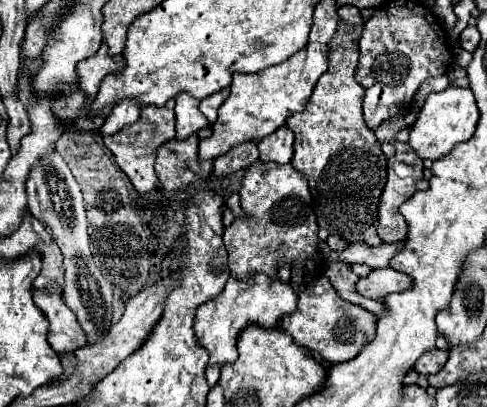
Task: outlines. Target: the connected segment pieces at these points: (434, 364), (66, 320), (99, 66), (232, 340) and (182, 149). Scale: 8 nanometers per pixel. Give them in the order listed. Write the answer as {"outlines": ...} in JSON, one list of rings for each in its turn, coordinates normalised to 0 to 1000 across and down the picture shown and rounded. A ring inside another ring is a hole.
{"outlines":[[[[881,860],[881,865],[873,865],[873,870],[856,885],[852,909],[856,909],[860,919],[873,919],[873,924],[897,919],[897,914],[914,899],[918,875],[922,875],[922,870],[910,865],[910,860]]],[[[68,713],[68,737],[80,752],[80,762],[92,771],[101,791],[101,845],[113,855],[113,865],[150,865],[162,850],[175,850],[175,816],[166,811],[150,762],[133,752],[133,737],[121,722],[109,722],[101,713]]],[[[216,103],[203,113],[199,133],[191,133],[179,147],[166,147],[158,157],[158,187],[162,187],[162,206],[179,231],[179,246],[191,251],[191,241],[203,226],[203,206],[220,182],[244,177],[253,172],[253,138],[224,133],[224,118],[216,113]]],[[[520,673],[507,688],[470,683],[462,713],[433,732],[429,742],[405,757],[400,776],[400,821],[409,845],[429,865],[429,894],[466,894],[487,885],[487,826],[511,796],[532,796],[544,806],[561,806],[577,776],[602,771],[610,762],[610,722],[598,698],[581,698],[569,683],[552,683],[548,673]]],[[[392,329],[380,344],[347,344],[326,359],[318,423],[335,462],[335,491],[347,491],[359,467],[388,457],[433,423],[433,398],[405,393],[409,334]]]]}

